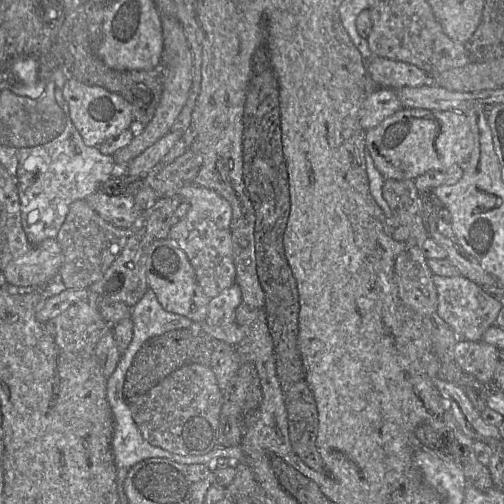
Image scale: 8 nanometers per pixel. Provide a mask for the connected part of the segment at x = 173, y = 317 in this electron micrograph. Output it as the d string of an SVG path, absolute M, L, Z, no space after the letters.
M149 286L140 301L130 308L133 336L129 346L121 354L116 369L121 369L123 375L126 375L134 356L147 340L168 331L194 326L194 323L187 317L166 311Z

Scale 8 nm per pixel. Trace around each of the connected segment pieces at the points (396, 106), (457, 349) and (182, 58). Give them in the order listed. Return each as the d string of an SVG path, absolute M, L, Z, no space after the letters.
M376 88L366 95L359 112L359 123L364 130L375 128L403 108L395 91Z
M458 341L454 347L454 361L458 367L484 384L494 383L494 372L499 363L499 350L483 341Z
M161 14L161 23L163 31L163 54L161 64L158 68L162 77L160 101L152 120L141 129L135 130L132 141L112 155L117 168L127 168L133 159L170 132L189 94L192 82L192 57L185 32L176 17Z

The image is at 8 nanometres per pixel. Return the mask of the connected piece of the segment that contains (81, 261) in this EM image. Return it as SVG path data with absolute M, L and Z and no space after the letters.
M76 200L70 207L56 240L63 251L60 278L66 289L83 289L100 280L126 245L131 229L122 229L101 218L86 200Z

